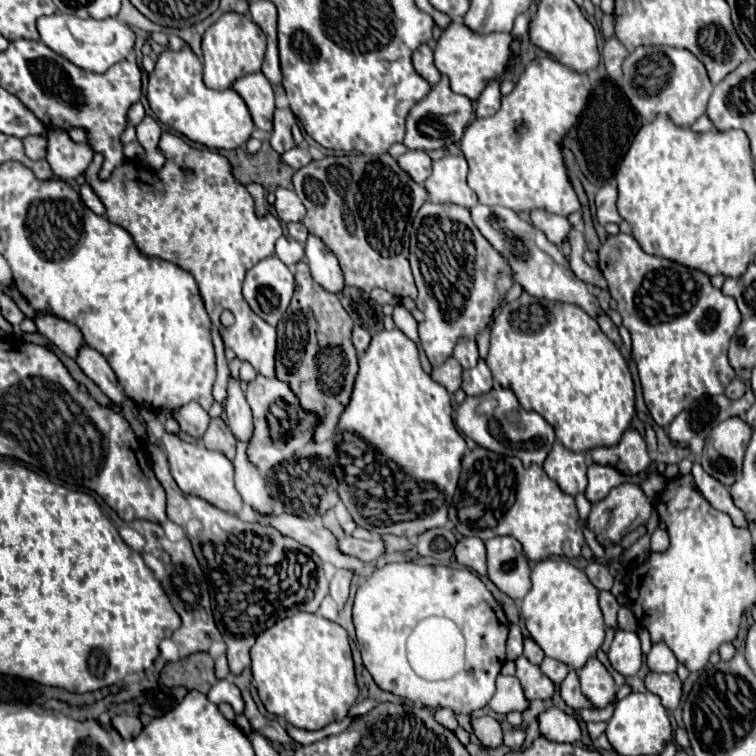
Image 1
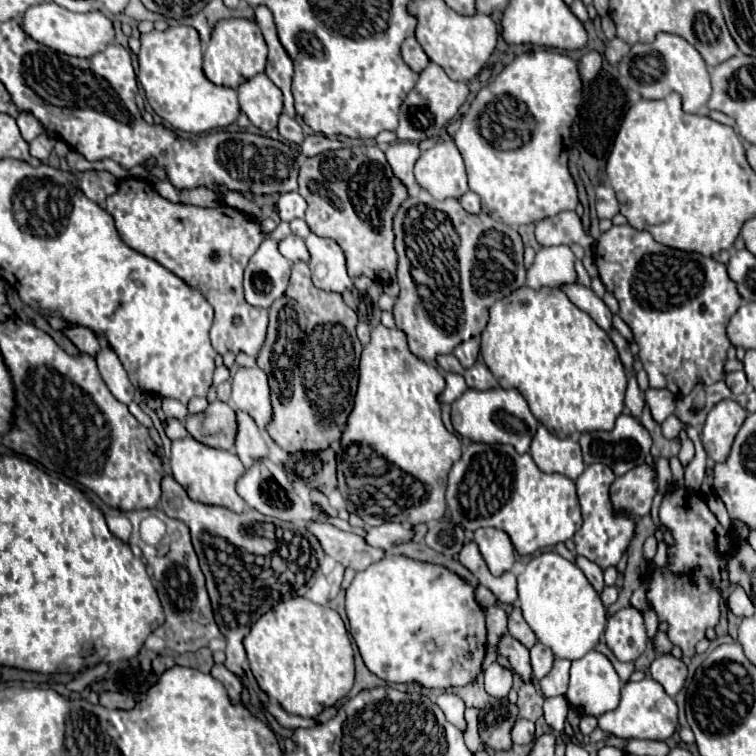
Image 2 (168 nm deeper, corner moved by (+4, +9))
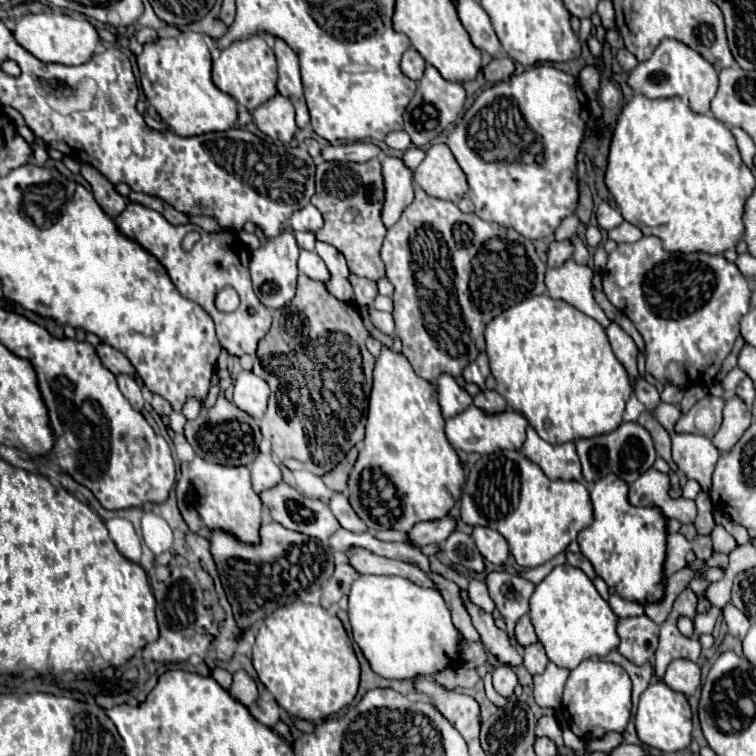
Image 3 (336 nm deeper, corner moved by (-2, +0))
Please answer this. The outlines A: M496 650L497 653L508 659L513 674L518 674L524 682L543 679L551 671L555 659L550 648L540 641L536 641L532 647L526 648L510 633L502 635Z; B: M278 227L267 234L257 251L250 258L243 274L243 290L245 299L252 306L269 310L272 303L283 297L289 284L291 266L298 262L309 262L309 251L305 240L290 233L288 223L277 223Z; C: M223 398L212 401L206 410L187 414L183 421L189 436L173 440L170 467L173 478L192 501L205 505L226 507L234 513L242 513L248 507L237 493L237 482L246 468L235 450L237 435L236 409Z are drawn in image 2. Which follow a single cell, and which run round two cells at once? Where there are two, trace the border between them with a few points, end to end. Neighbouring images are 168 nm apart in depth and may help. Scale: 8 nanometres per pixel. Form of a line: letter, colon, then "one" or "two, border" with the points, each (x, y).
A: two, border (529, 648), (529, 664), (533, 678)
B: two, border (291, 234), (288, 234), (278, 242), (278, 249), (292, 264)
C: two, border (189, 436), (191, 435), (203, 444), (233, 451)

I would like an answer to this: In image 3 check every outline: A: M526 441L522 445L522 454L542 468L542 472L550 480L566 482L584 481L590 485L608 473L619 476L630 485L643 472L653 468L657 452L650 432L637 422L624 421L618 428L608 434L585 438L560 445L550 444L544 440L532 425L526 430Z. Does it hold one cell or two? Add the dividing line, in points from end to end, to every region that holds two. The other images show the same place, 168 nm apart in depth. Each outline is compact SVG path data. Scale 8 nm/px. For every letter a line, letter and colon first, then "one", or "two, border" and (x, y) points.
A: two, border (575, 442), (574, 445), (584, 480)

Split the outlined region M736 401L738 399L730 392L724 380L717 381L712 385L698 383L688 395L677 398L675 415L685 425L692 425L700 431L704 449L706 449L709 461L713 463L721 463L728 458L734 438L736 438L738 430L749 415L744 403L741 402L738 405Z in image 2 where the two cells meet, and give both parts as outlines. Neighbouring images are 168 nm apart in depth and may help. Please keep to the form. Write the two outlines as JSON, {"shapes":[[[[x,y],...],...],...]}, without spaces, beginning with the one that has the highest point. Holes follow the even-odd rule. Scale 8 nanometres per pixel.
{"shapes":[[[[724,380],[712,385],[698,383],[688,395],[677,398],[675,415],[685,425],[692,425],[700,431],[712,407],[719,401],[733,397]]],[[[733,397],[716,403],[700,430],[702,444],[713,463],[721,463],[728,458],[734,438],[749,415],[744,403],[738,405],[736,401],[738,399]]]]}

